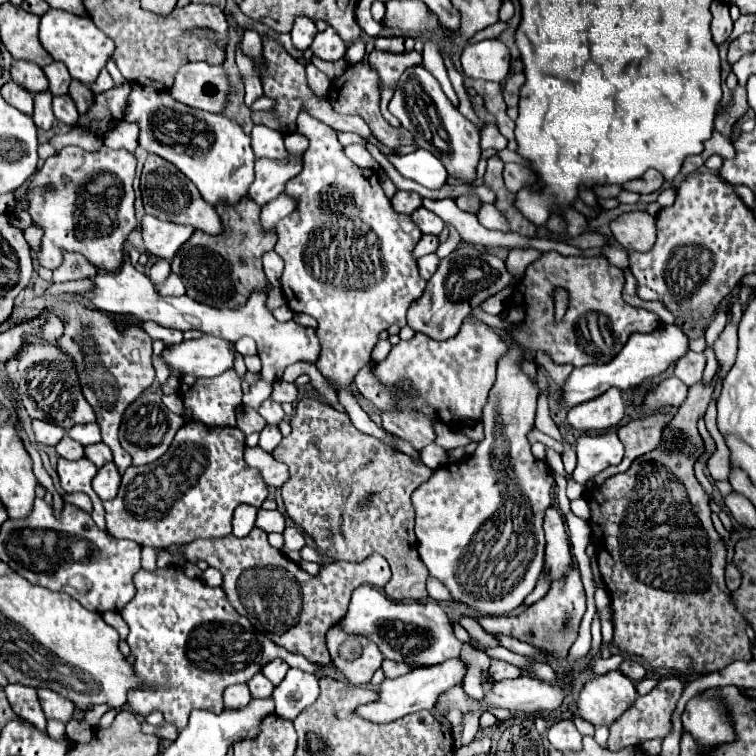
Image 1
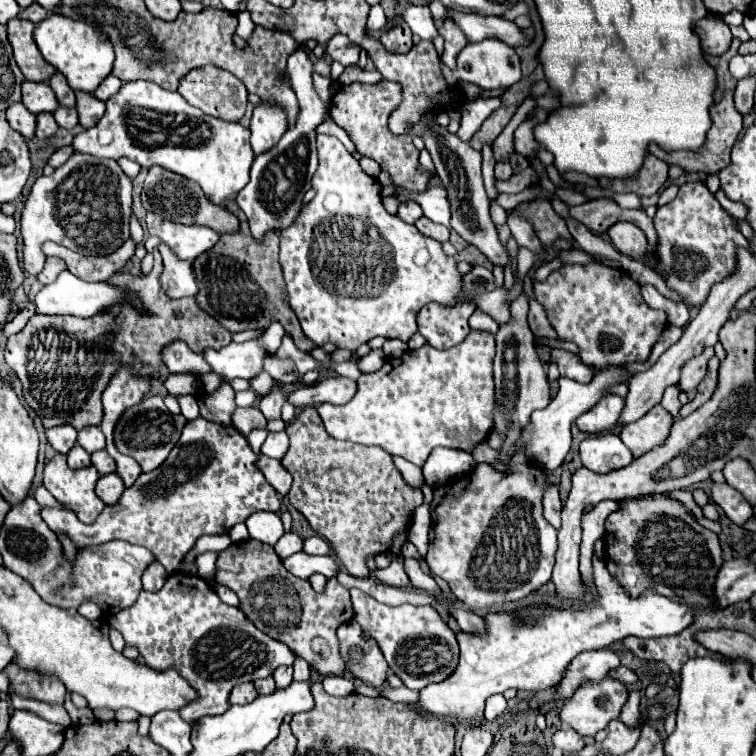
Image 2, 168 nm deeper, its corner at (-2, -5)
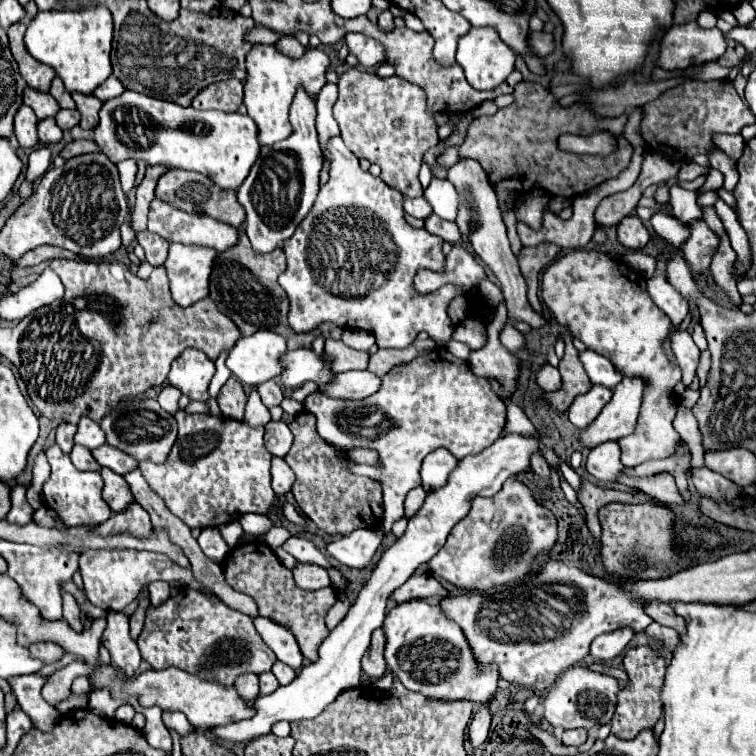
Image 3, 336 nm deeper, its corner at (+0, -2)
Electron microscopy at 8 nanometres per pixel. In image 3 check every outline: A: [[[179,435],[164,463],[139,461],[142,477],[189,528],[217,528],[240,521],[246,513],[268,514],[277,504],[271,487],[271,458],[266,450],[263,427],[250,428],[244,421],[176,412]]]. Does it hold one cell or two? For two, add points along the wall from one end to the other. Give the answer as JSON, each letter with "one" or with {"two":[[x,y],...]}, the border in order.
{"A":"one"}

